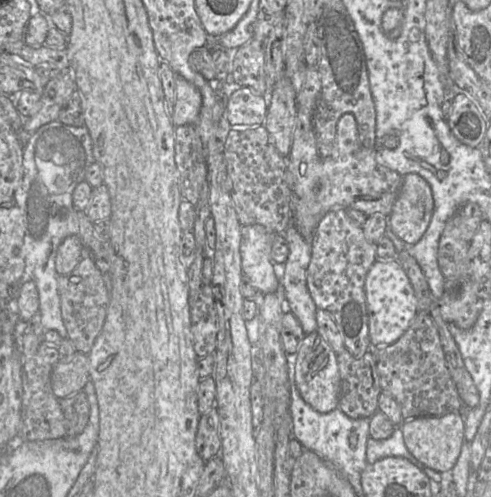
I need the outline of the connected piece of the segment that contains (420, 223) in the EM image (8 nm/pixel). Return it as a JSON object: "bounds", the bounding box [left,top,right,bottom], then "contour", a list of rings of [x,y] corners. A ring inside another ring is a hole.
{"bounds":[388,173,433,247],"contour":[[[408,173],[402,178],[400,191],[388,216],[388,224],[407,247],[412,246],[428,228],[433,208],[428,182],[416,173]]]}

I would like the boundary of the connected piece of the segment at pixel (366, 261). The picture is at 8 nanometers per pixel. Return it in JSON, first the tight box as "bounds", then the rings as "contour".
{"bounds":[307,208,378,358],"contour":[[[345,208],[325,213],[316,227],[307,285],[318,307],[331,313],[344,338],[345,348],[356,358],[371,350],[365,279],[378,258],[376,244],[369,242],[361,225],[349,217]]]}

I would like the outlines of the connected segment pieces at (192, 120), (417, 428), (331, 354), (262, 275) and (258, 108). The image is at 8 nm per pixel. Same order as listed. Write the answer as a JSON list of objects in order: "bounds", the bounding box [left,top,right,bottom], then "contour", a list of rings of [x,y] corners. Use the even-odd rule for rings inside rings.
[{"bounds":[172,76,202,125],"contour":[[[181,76],[177,77],[176,98],[172,112],[174,125],[195,125],[202,106],[202,94],[198,87]]]},{"bounds":[401,412,464,473],"contour":[[[451,412],[443,416],[425,416],[404,420],[401,429],[407,449],[425,466],[440,473],[454,467],[464,442],[462,413]]]},{"bounds":[294,330,341,413],"contour":[[[317,330],[305,336],[294,355],[296,387],[304,401],[320,413],[328,413],[339,406],[341,377],[337,355]]]},{"bounds":[241,224,283,293],"contour":[[[255,224],[255,225],[248,225],[248,226],[243,226],[242,227],[242,243],[241,243],[241,256],[242,256],[242,269],[243,269],[243,274],[247,275],[248,278],[250,279],[251,284],[258,290],[261,291],[262,293],[271,293],[274,292],[278,289],[278,287],[281,284],[281,267],[283,264],[274,264],[271,258],[271,249],[272,249],[272,242],[273,242],[273,235],[277,233],[272,233],[268,231],[264,226],[260,224]]]},{"bounds":[227,87,268,127],"contour":[[[240,87],[228,99],[227,117],[231,127],[264,125],[268,107],[268,96],[249,87]]]}]

